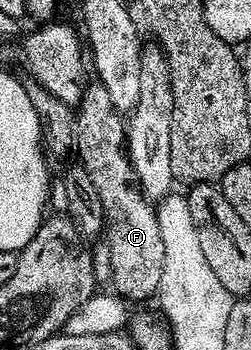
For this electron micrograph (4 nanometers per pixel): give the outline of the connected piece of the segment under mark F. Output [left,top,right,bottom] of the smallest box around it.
[75,83,163,302]

